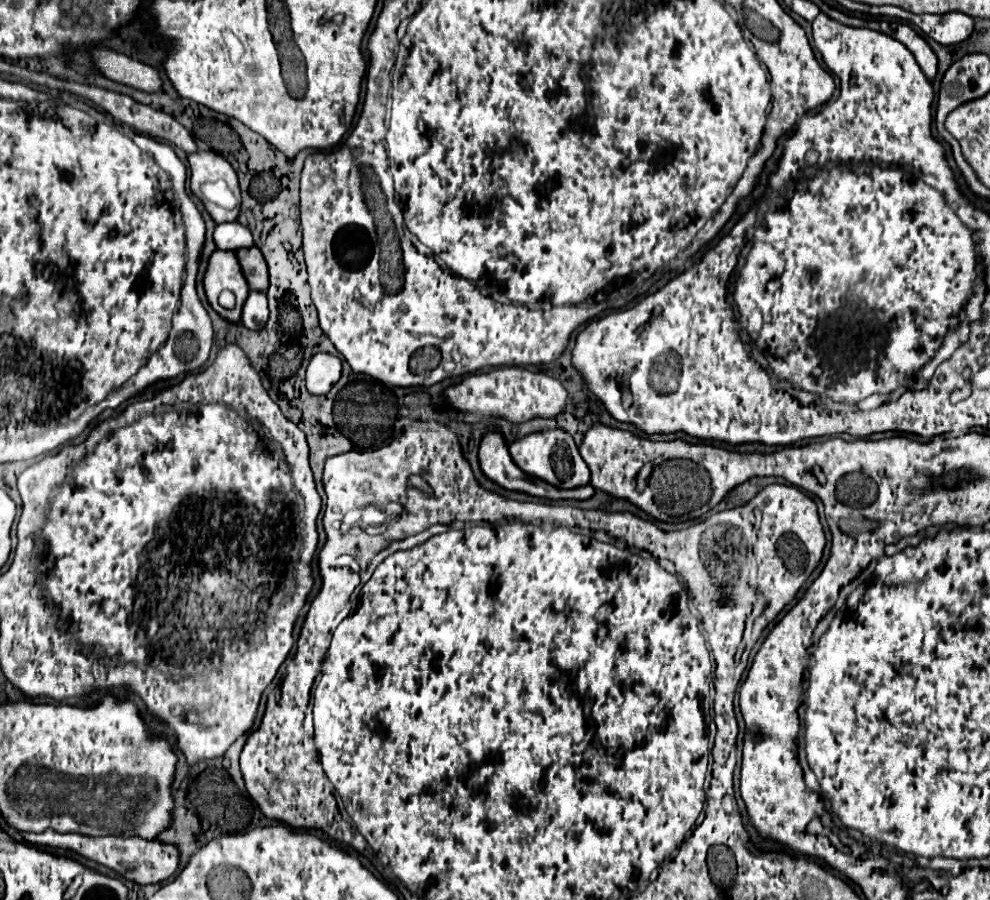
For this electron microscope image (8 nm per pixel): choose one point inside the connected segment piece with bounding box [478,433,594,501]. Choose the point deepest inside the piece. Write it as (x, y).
(495, 462)

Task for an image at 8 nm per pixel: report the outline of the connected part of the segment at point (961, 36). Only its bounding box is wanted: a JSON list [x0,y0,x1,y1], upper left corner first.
[904,11,974,45]

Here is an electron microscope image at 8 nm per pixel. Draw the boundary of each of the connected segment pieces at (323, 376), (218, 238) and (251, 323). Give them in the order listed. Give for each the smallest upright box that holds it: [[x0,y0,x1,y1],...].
[[306,353,342,395],[214,223,254,251],[242,291,268,331]]

